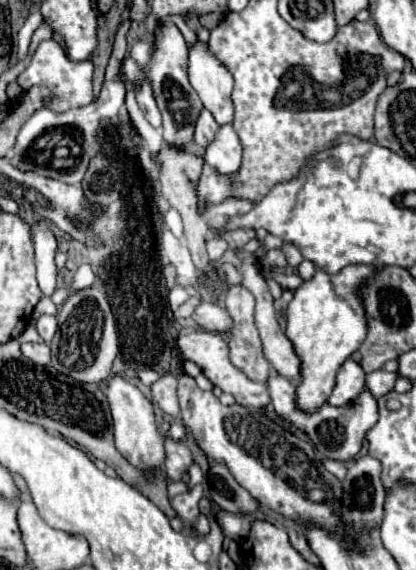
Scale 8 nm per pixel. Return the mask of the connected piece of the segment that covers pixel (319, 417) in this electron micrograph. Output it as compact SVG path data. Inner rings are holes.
M271 372L269 374L269 380L267 380L267 388L269 388L269 394L271 394L271 400L273 400L273 406L275 406L275 412L285 418L287 422L291 422L295 428L303 430L311 442L315 444L317 452L323 454L325 458L331 458L331 460L339 460L339 462L349 462L353 460L361 446L363 446L363 440L365 440L365 434L369 432L369 428L373 428L373 424L377 424L377 400L371 396L369 390L365 390L357 400L353 400L351 404L345 404L345 406L331 406L331 404L323 404L317 412L309 414L301 408L297 408L297 384L283 378L281 374L277 372Z

